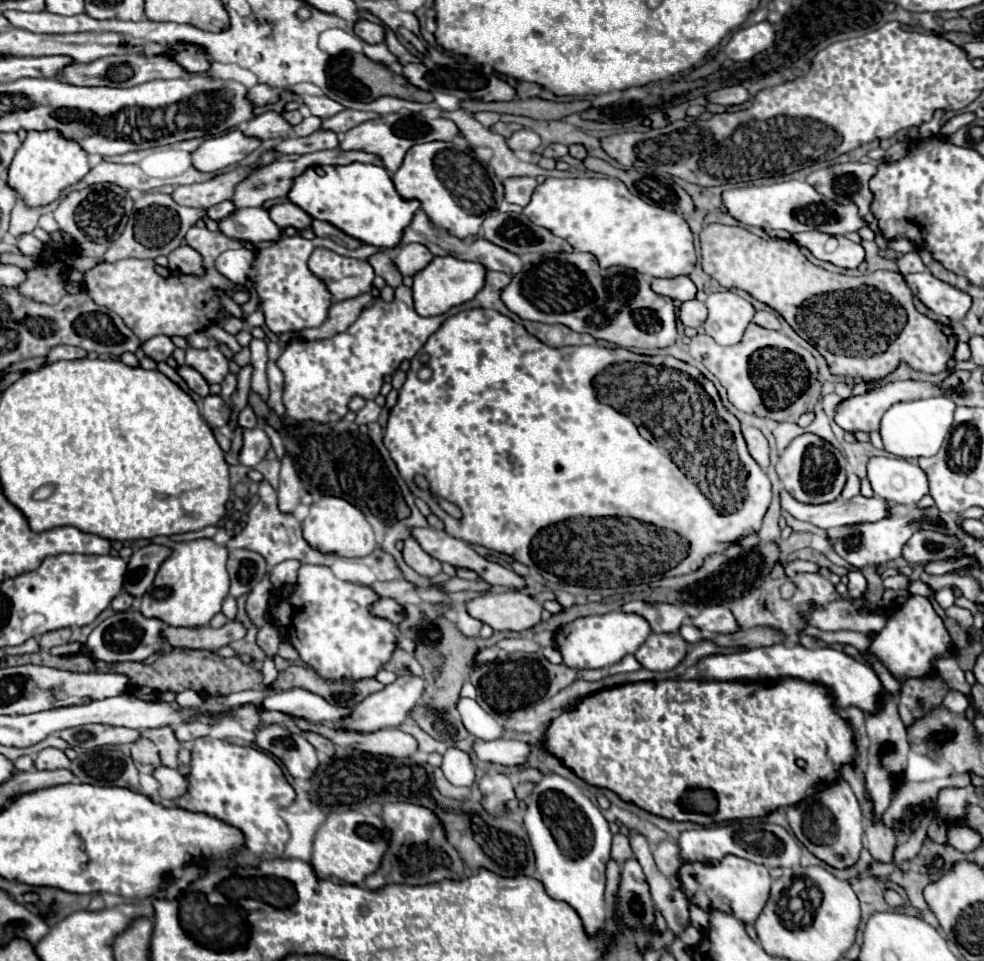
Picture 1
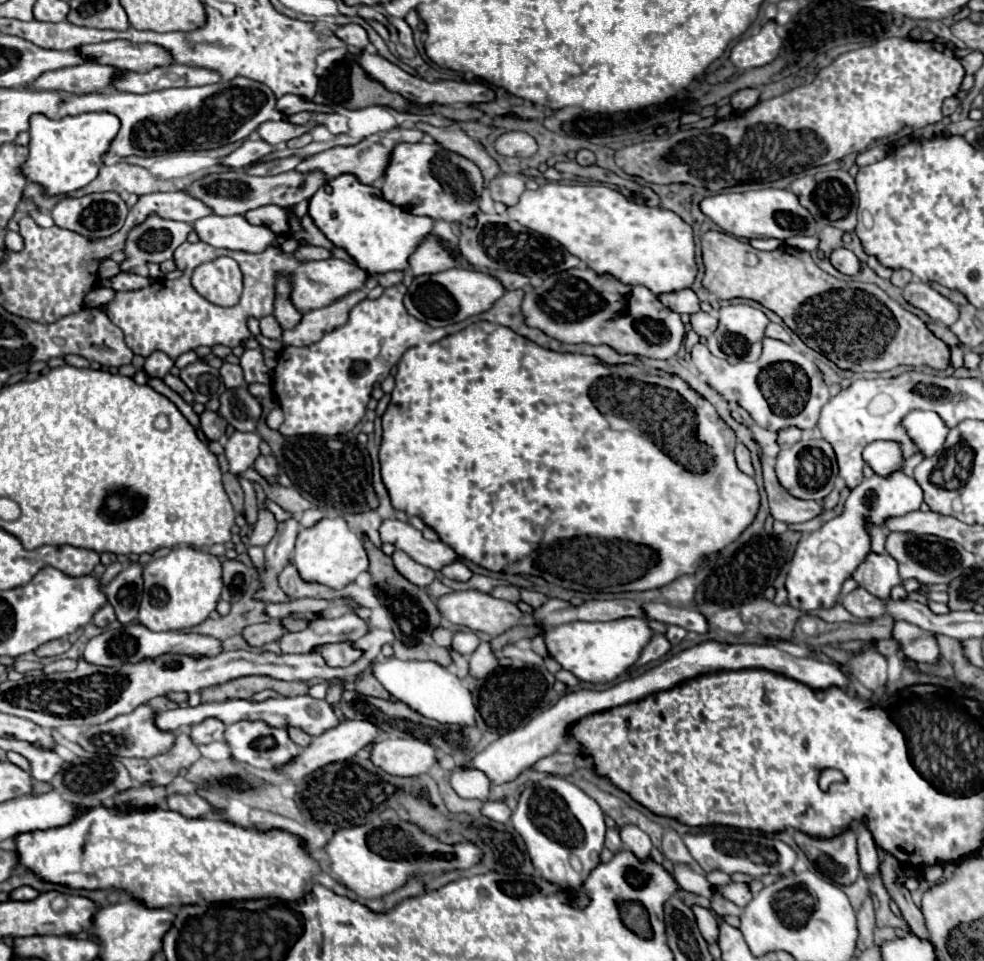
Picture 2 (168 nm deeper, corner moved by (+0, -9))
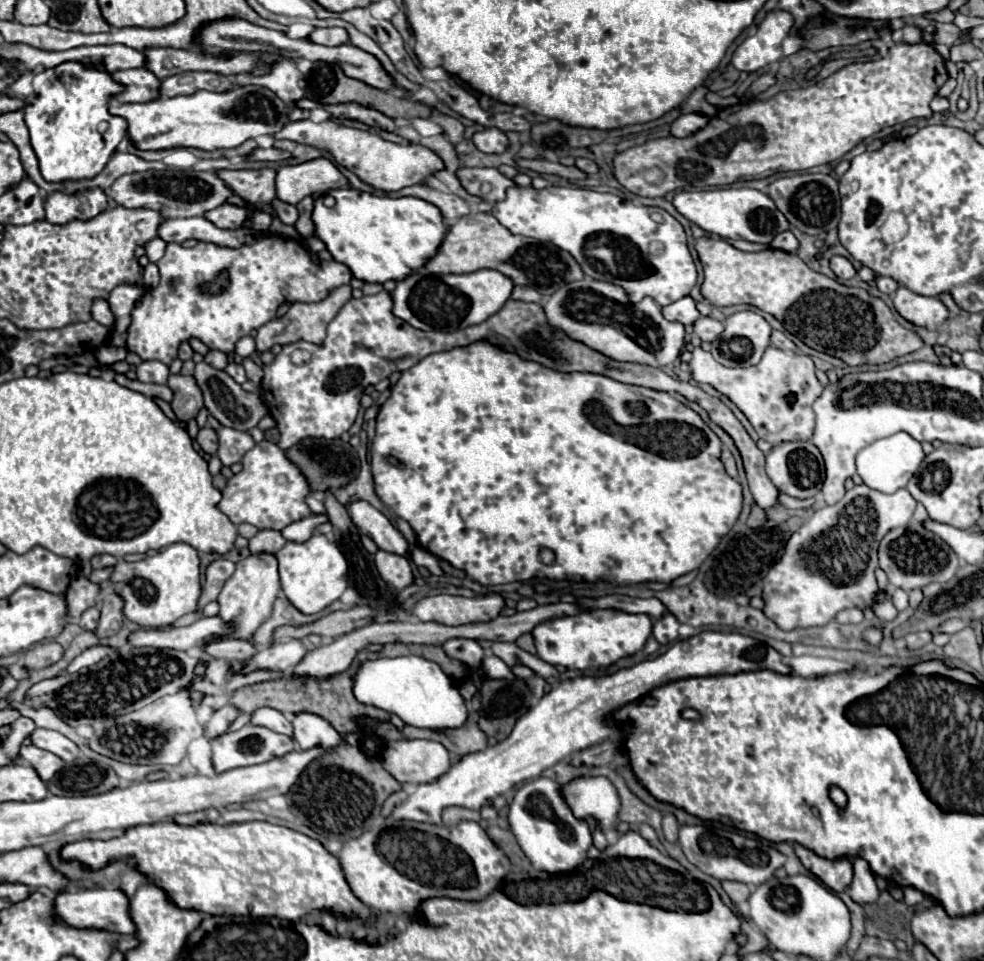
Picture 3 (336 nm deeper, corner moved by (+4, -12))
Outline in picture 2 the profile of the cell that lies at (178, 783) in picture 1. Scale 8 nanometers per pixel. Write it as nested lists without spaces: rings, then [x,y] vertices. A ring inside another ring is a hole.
[[[173,793],[167,797],[167,807],[171,811],[179,811],[185,817],[205,817],[205,815],[213,813],[213,807],[197,793],[191,793],[191,795]]]

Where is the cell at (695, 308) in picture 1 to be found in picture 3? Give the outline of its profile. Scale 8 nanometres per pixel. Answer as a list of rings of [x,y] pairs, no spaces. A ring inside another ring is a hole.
[[[701,316],[701,318],[693,324],[693,328],[695,328],[695,334],[697,334],[703,342],[713,342],[713,340],[717,340],[717,338],[723,334],[723,330],[725,330],[723,322],[719,322],[719,320],[715,320],[715,318],[709,318],[709,316]]]

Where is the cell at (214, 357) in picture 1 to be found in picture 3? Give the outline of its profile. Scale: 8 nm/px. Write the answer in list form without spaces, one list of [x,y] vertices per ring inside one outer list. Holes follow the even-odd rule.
[[[175,374],[169,378],[167,386],[173,390],[171,410],[173,410],[175,418],[183,420],[183,422],[189,422],[191,418],[195,418],[197,412],[203,408],[203,396],[195,384],[195,378]]]

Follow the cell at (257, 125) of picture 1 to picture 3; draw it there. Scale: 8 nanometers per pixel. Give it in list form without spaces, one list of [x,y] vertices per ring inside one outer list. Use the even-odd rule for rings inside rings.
[[[311,120],[289,122],[281,132],[275,134],[275,138],[287,138],[297,144],[309,144],[309,146],[331,152],[333,158],[337,160],[337,164],[341,164],[349,172],[357,174],[363,182],[371,184],[373,188],[377,188],[381,192],[395,192],[405,186],[411,186],[411,184],[421,184],[427,174],[433,174],[443,168],[441,158],[425,146],[393,144],[373,132],[363,132],[357,128],[341,126],[333,120],[327,120],[321,124],[315,124]]]

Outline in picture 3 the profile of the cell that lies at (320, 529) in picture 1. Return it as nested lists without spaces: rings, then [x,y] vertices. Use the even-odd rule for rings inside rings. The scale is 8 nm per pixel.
[[[313,534],[307,542],[295,544],[287,542],[279,552],[275,552],[279,562],[279,580],[285,598],[303,614],[317,614],[335,602],[347,588],[347,560],[323,534]]]

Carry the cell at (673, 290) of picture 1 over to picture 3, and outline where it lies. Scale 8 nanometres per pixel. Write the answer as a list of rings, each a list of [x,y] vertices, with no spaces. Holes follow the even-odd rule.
[[[685,296],[685,298],[681,298],[681,300],[677,300],[677,302],[669,304],[669,306],[665,306],[663,308],[663,316],[667,320],[671,320],[671,322],[681,322],[681,324],[687,326],[687,324],[693,324],[701,314],[697,312],[693,298]]]

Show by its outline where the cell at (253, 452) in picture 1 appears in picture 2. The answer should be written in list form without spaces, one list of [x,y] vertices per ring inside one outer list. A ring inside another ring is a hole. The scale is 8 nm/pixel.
[[[235,431],[225,443],[225,457],[229,461],[229,471],[233,475],[239,475],[249,467],[253,467],[259,455],[259,445],[261,445],[261,437],[257,433]]]

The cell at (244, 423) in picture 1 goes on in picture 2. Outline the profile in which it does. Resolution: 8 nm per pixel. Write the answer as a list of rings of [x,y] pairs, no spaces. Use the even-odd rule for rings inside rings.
[[[247,387],[227,389],[221,397],[219,415],[229,421],[237,431],[255,431],[257,419],[261,415],[259,401],[247,391]]]

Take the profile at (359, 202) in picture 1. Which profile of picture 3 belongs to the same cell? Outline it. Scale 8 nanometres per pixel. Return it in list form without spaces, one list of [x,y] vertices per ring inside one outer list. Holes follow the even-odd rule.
[[[353,188],[331,190],[329,194],[337,200],[337,204],[333,208],[327,208],[321,198],[315,200],[313,222],[315,222],[315,228],[317,228],[317,236],[325,242],[331,256],[337,262],[345,264],[351,270],[351,274],[355,278],[363,280],[363,282],[383,284],[387,280],[399,282],[401,278],[407,278],[415,270],[423,268],[437,254],[437,250],[439,250],[439,246],[441,246],[441,242],[447,234],[447,226],[443,222],[439,208],[421,200],[421,198],[375,196],[371,192],[359,192],[359,190],[353,190]]]

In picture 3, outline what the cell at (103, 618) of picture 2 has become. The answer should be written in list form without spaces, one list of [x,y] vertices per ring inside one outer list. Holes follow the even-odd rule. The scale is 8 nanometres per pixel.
[[[89,608],[89,610],[83,612],[83,616],[81,616],[81,620],[79,620],[79,626],[81,626],[83,630],[95,630],[97,620],[99,620],[99,610],[97,610],[97,608]]]

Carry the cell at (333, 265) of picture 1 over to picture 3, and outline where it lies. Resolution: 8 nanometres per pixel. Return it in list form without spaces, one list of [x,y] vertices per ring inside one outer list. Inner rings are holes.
[[[261,234],[261,238],[253,242],[253,246],[239,248],[217,246],[213,242],[197,242],[193,248],[183,248],[181,244],[171,242],[165,250],[163,270],[159,270],[159,274],[159,286],[153,290],[145,290],[143,298],[135,304],[131,312],[127,350],[139,354],[143,360],[159,360],[167,366],[177,358],[179,344],[189,338],[199,338],[205,346],[213,350],[233,352],[235,342],[247,336],[251,330],[257,330],[265,322],[273,320],[277,306],[281,306],[283,302],[319,302],[333,288],[349,284],[349,280],[353,278],[351,270],[345,264],[335,260],[315,264],[313,260],[309,260],[309,252],[299,242],[273,234]],[[223,270],[227,270],[229,274],[227,286],[217,294],[207,292],[203,286],[215,282]]]

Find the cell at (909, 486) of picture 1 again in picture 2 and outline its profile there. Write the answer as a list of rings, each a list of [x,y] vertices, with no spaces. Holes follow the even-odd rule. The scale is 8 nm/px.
[[[893,471],[893,475],[887,477],[873,473],[869,479],[863,479],[847,497],[841,515],[825,523],[819,531],[801,537],[785,581],[789,593],[789,605],[801,611],[813,611],[819,607],[827,609],[835,605],[839,599],[841,583],[847,577],[851,577],[857,565],[871,551],[869,547],[871,541],[863,527],[863,519],[869,517],[875,525],[881,527],[885,519],[917,511],[921,503],[923,503],[921,487],[913,477],[907,477],[901,471]]]

